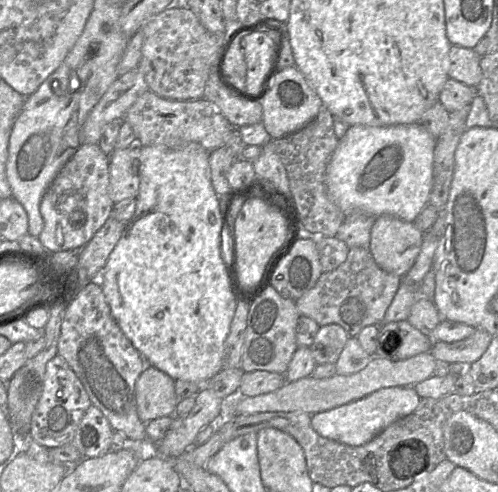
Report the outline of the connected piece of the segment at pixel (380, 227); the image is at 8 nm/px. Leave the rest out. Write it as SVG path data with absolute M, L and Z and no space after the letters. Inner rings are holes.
M383 214L374 220L369 249L379 267L403 278L420 252L423 234L414 222Z

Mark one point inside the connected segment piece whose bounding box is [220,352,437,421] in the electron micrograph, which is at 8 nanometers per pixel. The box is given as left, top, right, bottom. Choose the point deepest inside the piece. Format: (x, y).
(310, 395)

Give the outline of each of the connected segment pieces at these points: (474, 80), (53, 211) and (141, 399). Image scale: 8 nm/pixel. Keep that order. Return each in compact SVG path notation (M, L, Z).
M452 45L449 50L449 78L475 89L482 76L480 60L481 56L472 49Z
M82 144L57 174L40 203L44 227L38 238L49 254L83 248L111 216L115 203L109 195L109 167L110 158L99 144Z
M148 365L135 384L139 419L147 424L157 418L175 416L178 400L175 380L168 374Z

